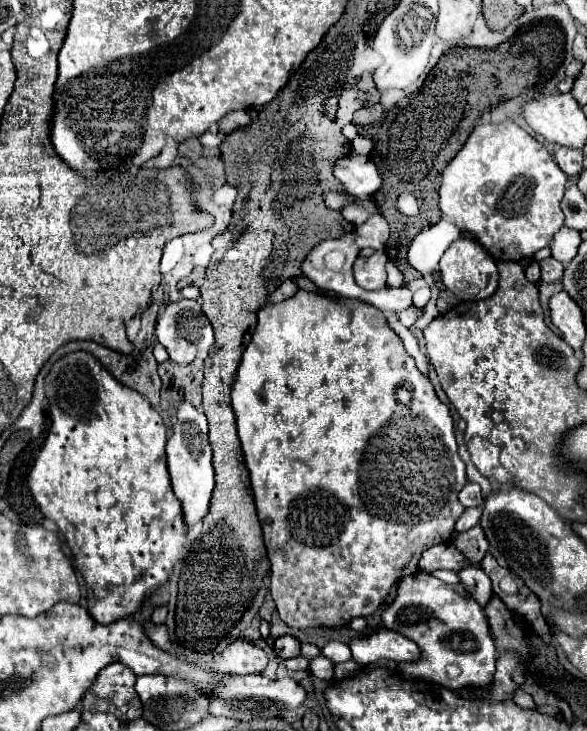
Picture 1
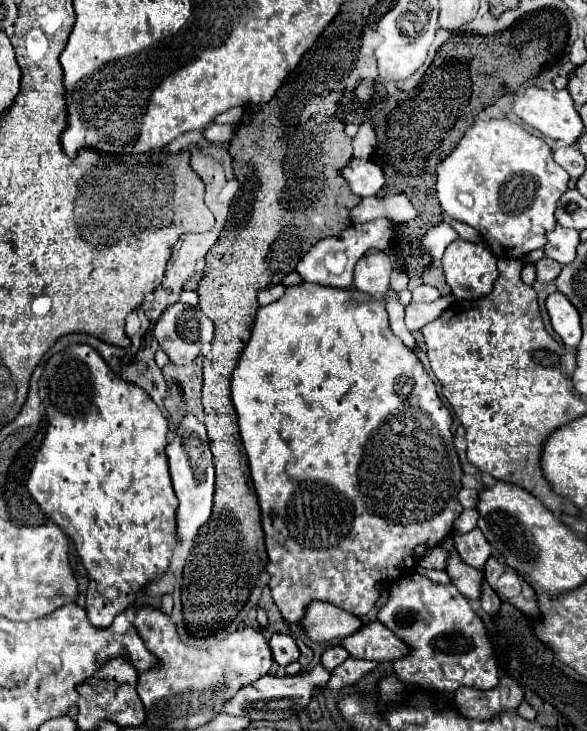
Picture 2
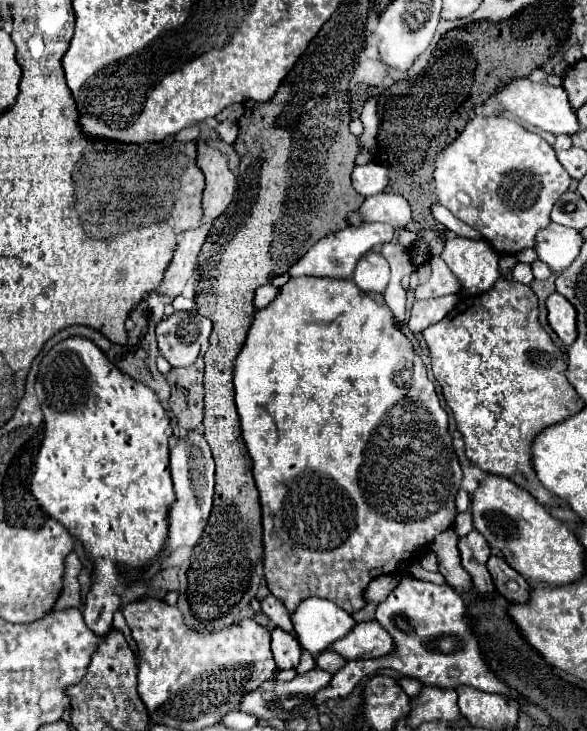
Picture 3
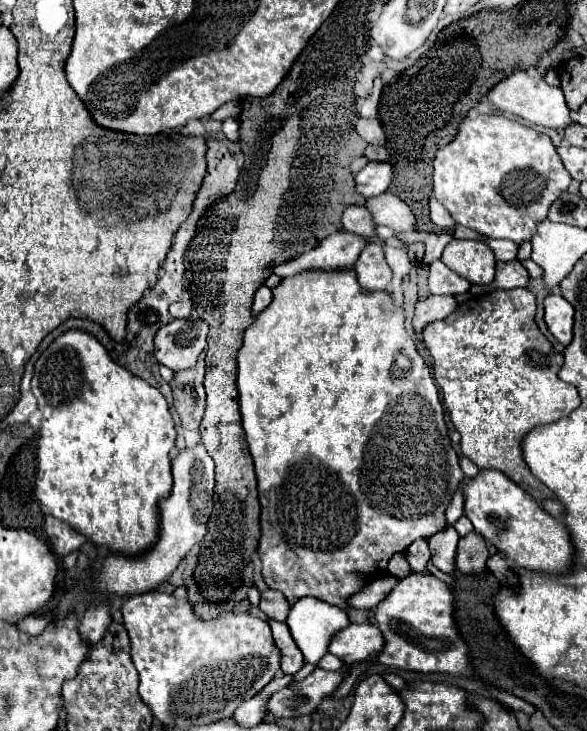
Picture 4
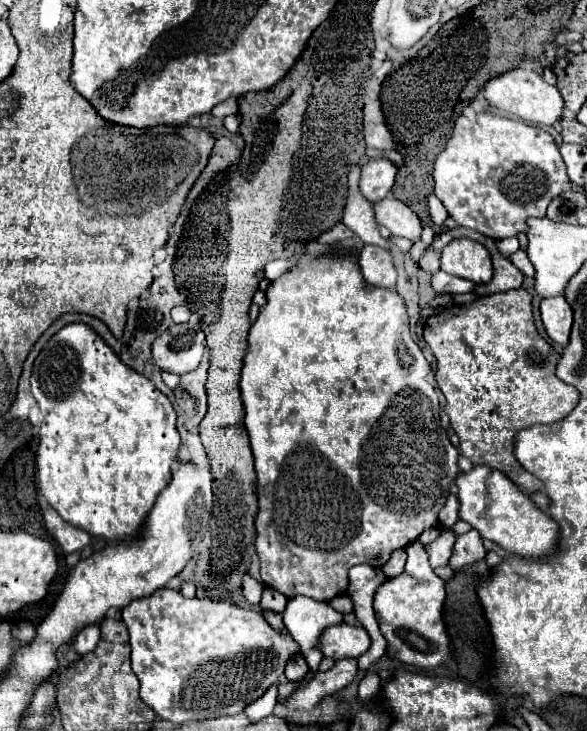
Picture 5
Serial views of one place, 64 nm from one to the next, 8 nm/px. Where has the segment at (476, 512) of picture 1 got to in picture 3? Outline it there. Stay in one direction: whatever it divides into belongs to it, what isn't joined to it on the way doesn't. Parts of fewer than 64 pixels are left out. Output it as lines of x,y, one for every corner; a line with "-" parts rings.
462,512
462,514
458,514
456,516
456,520
454,520
454,532
458,534
458,536
464,536
464,534
468,534
468,532
472,532
474,530
474,526
472,526
472,516
470,516
470,512

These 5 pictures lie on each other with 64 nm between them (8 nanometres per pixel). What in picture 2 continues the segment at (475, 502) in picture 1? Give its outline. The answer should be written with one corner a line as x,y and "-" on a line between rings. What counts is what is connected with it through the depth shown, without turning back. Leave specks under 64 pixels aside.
462,488
460,494
458,494
458,502
462,504
462,508
474,508
476,498
478,498
478,492
470,490
470,488

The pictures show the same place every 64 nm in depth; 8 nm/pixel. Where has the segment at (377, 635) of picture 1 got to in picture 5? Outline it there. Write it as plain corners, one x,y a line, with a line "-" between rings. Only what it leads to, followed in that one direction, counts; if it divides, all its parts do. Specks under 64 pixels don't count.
334,624
322,630
318,648
326,658
332,658
332,660
358,658
370,648
370,638
362,626

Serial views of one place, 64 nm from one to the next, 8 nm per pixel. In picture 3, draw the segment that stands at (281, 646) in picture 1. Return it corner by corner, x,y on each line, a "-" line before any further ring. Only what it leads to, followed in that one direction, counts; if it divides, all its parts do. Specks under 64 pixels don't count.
282,628
272,630
272,652
274,652
274,660
280,670
298,668
302,650
300,650
296,638
292,634
284,632

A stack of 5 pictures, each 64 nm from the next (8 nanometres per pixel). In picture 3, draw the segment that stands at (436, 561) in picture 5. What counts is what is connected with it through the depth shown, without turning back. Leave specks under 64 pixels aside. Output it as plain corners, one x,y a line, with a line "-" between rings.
448,528
434,536
428,550
438,556
438,570
446,578
446,582
454,588
468,590
472,586
472,582
470,582
472,578
460,566
460,554
458,554
456,544
458,544
458,536
452,528

